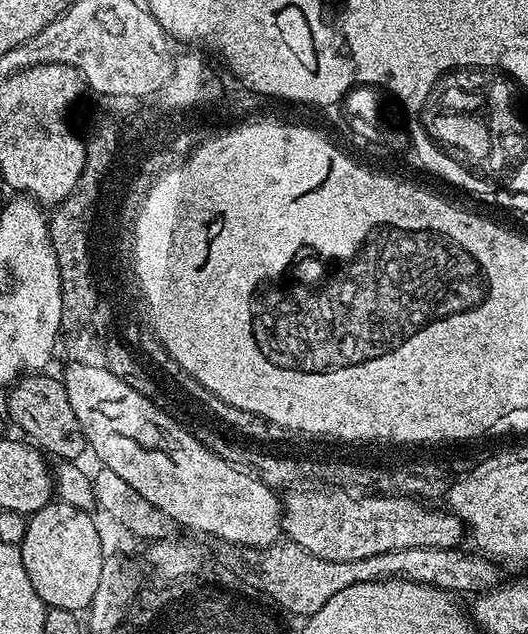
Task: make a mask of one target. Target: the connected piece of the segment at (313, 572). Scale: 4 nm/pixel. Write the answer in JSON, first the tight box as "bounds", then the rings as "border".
{"bounds":[239,547,498,615],"border":[[[297,547],[240,548],[239,557],[243,565],[255,565],[255,569],[263,577],[265,589],[269,589],[281,603],[295,611],[303,611],[307,615],[315,614],[342,589],[363,581],[401,579],[415,581],[419,584],[430,584],[441,590],[473,591],[483,593],[498,586],[498,566],[484,555],[470,551],[463,553],[462,548],[445,547],[412,547],[405,550],[393,550],[391,553],[376,554],[375,557],[360,558],[359,561],[333,562],[326,558],[315,559],[303,553]]]}

